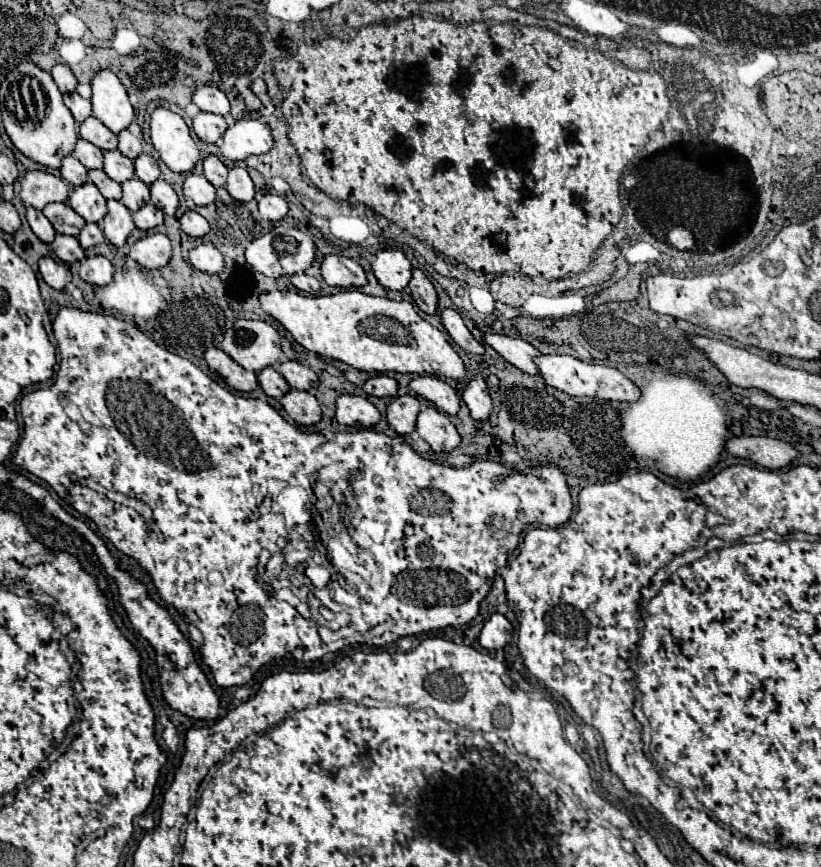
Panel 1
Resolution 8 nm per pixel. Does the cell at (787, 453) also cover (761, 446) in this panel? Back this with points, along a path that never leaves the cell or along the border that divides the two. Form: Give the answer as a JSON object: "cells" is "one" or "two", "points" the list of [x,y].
{"cells":"one","points":[[774,453]]}

